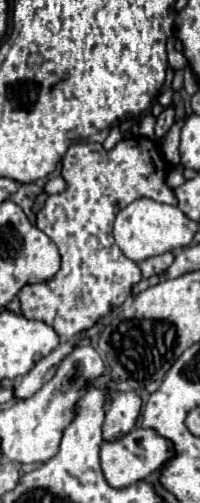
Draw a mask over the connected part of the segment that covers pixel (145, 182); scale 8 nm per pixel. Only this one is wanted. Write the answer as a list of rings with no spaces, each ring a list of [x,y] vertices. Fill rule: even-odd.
[[[131,137],[123,139],[115,145],[115,149],[105,151],[99,143],[73,143],[61,161],[61,177],[67,181],[67,191],[59,195],[49,195],[45,201],[45,207],[37,215],[37,227],[53,239],[61,253],[61,269],[59,273],[41,285],[27,285],[19,293],[21,301],[21,311],[27,319],[43,321],[55,329],[55,333],[63,339],[71,339],[85,329],[91,329],[101,317],[107,317],[113,309],[119,309],[125,305],[125,301],[131,295],[133,285],[141,281],[141,271],[137,263],[127,259],[121,249],[113,241],[113,221],[115,215],[127,207],[131,201],[147,197],[159,203],[169,203],[177,205],[177,199],[173,191],[167,187],[165,177],[167,177],[169,165],[163,159],[159,145],[151,139],[145,137]]]

